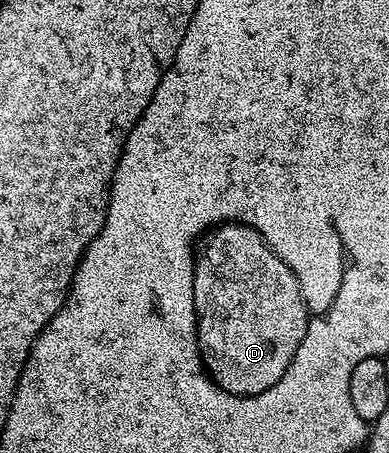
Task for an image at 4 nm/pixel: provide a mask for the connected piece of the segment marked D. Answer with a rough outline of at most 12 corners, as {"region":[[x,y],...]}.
{"region":[[216,226],[195,256],[210,382],[281,381],[309,316],[261,233]]}

